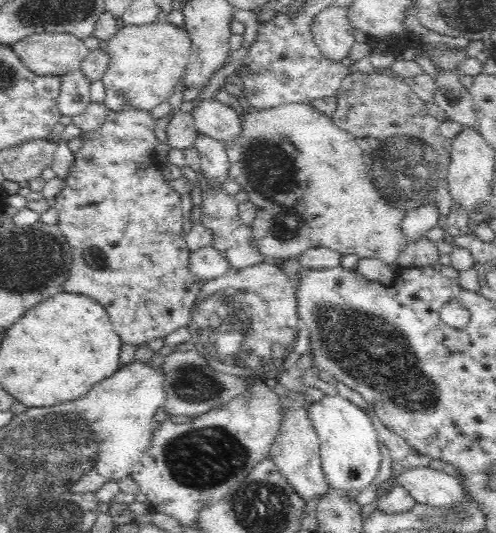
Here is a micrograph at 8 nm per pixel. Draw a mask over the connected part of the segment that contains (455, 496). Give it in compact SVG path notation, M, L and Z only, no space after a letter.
M413 468L398 475L393 484L405 488L418 503L435 508L449 508L470 497L459 477L433 468Z

